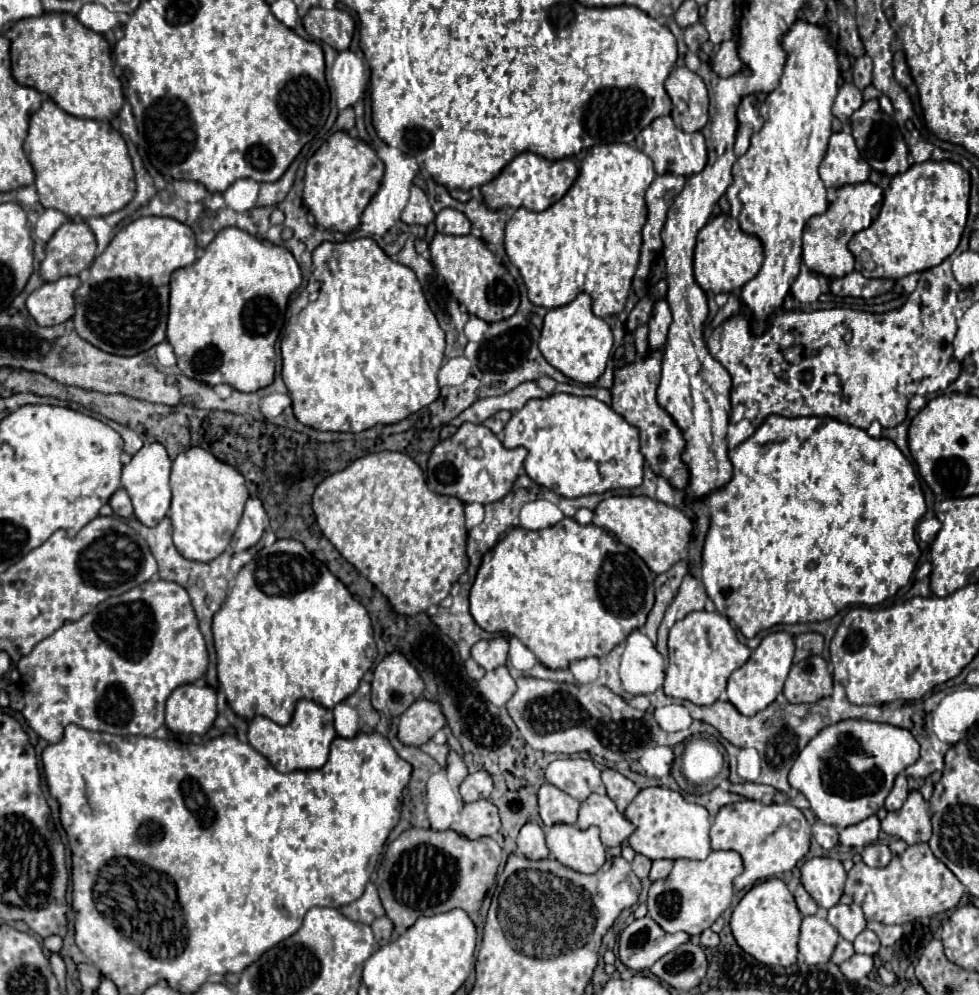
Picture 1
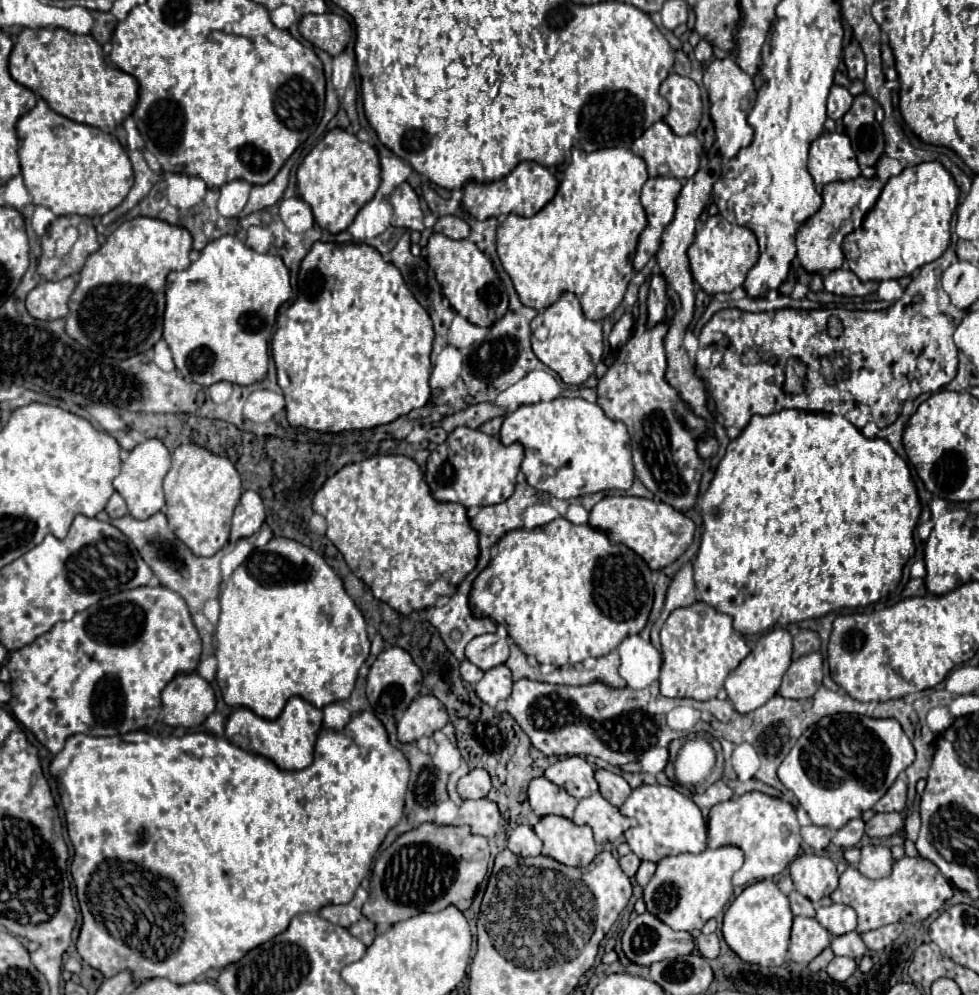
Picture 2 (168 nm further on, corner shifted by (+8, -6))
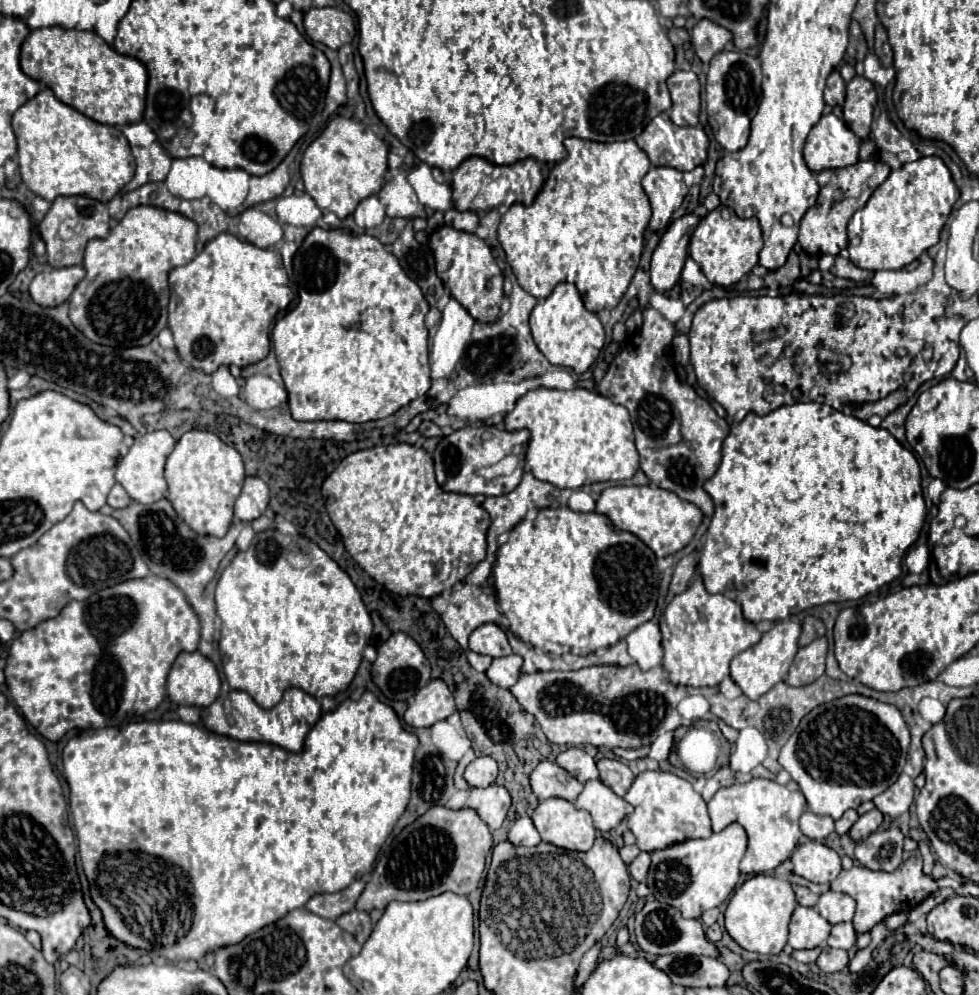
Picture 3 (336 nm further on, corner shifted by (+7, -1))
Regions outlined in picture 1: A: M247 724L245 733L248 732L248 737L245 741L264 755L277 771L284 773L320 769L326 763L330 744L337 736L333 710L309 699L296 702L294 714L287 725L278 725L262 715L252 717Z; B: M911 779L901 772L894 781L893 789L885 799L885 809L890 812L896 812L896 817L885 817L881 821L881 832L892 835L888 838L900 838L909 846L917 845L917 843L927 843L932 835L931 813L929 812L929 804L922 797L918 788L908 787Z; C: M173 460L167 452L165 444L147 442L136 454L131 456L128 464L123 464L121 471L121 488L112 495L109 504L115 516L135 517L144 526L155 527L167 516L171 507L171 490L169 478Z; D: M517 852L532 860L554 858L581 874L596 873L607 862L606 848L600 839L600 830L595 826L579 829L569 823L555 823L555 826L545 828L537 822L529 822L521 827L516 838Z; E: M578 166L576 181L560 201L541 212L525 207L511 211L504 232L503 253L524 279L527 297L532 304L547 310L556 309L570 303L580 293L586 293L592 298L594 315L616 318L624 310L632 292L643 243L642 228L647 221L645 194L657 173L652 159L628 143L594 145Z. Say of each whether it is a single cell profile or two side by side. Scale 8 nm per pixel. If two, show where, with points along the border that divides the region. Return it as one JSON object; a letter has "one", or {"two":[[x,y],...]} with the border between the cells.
{"A":"one","B":{"two":[[911,789],[903,804],[894,811]]},"C":{"two":[[122,486],[131,501],[132,514],[134,516]]},"D":{"two":[[545,828],[544,839],[549,857]]},"E":"one"}

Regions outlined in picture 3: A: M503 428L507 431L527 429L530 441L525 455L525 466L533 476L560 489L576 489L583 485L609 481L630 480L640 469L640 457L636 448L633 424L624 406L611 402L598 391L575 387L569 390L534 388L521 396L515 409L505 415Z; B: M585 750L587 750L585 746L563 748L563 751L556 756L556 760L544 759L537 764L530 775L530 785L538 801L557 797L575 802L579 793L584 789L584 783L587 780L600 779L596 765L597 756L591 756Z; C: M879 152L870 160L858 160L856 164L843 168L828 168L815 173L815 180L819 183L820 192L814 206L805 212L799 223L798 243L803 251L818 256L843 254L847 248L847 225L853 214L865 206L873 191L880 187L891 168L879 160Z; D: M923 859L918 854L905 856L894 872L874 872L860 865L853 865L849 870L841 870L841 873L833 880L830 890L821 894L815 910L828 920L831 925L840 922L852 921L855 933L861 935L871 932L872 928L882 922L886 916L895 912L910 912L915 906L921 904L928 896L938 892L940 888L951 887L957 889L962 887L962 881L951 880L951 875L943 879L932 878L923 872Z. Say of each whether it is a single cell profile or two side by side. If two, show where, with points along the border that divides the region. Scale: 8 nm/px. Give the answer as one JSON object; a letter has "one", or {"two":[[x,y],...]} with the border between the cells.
{"A":"one","B":{"two":[[553,761],[568,771],[583,783]]},"C":"one","D":{"two":[[830,889],[842,891],[854,900],[855,910],[851,918],[852,920]]}}

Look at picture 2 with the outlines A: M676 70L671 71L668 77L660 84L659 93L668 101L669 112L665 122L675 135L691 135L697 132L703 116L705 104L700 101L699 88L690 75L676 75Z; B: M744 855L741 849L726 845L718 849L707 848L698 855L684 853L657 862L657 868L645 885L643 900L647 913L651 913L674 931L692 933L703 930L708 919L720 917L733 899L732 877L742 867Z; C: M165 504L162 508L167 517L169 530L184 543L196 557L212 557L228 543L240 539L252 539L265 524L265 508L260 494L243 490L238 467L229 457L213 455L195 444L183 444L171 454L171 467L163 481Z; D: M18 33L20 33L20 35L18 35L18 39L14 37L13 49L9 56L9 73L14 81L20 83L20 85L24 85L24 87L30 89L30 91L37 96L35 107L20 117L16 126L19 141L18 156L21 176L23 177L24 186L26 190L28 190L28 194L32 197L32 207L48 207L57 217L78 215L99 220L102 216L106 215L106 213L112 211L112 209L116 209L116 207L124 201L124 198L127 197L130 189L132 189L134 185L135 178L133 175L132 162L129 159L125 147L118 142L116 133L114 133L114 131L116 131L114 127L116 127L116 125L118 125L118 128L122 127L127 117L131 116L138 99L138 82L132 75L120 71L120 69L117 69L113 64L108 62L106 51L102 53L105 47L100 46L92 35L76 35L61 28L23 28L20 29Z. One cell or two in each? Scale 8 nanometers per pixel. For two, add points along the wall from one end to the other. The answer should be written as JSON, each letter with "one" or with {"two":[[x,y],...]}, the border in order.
{"A":"one","B":"one","C":{"two":[[243,490],[232,514],[228,536],[229,542]]},"D":{"two":[[37,98],[41,97],[54,110],[75,122],[97,126],[113,133]]}}

